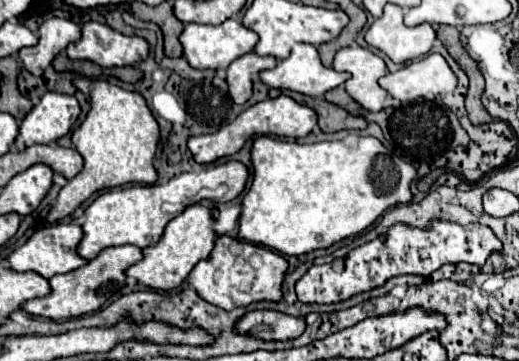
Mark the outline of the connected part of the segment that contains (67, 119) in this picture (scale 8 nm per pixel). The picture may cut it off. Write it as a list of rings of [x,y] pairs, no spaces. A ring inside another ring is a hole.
[[[48,91],[40,99],[40,103],[36,107],[32,107],[32,111],[22,121],[20,133],[16,137],[16,147],[22,151],[22,143],[26,147],[30,147],[30,145],[38,145],[38,143],[54,143],[54,141],[58,141],[60,137],[64,137],[70,131],[70,127],[76,123],[78,115],[80,115],[80,105],[78,105],[76,97]]]

